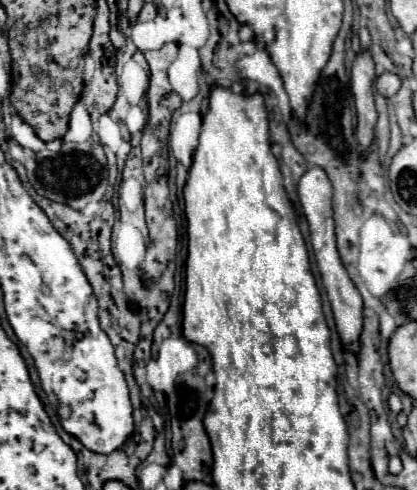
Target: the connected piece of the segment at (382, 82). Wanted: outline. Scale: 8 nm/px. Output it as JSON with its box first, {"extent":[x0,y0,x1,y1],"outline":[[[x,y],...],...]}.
{"extent":[375,73,401,99],"outline":[[[383,73],[383,75],[379,75],[379,77],[375,79],[375,87],[377,87],[377,91],[379,91],[383,97],[391,99],[391,97],[399,91],[401,79],[399,79],[397,75],[393,75],[393,73]]]}

